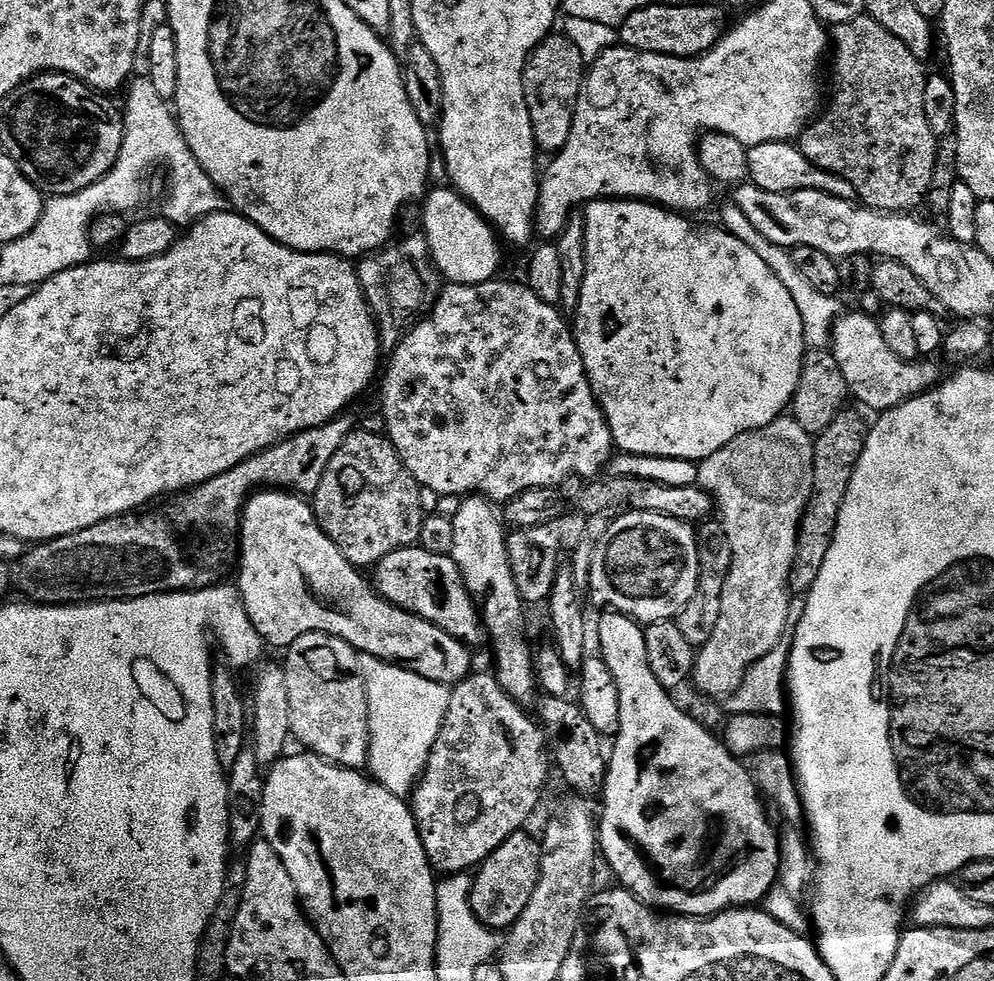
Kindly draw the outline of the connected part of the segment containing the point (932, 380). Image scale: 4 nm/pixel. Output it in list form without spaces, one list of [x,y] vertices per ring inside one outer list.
[[[856,310],[840,317],[832,331],[830,351],[838,366],[842,370],[842,378],[846,378],[849,393],[860,404],[865,404],[868,408],[873,408],[876,414],[889,412],[890,409],[912,400],[915,396],[921,396],[924,392],[930,392],[941,383],[940,368],[936,362],[913,362],[898,358],[890,346],[886,346],[886,338],[882,338],[879,319],[865,314],[863,311]]]

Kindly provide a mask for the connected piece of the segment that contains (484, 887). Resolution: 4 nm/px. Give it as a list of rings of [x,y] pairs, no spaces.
[[[527,831],[516,832],[490,858],[486,858],[475,873],[472,882],[472,909],[474,914],[488,928],[493,930],[511,929],[518,922],[522,910],[530,906],[534,890],[538,886],[542,866],[542,844],[539,839],[527,836]]]

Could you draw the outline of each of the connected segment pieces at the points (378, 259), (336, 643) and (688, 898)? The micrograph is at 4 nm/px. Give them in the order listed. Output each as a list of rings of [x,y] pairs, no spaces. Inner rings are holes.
[[[418,234],[398,240],[381,248],[379,252],[372,253],[371,256],[363,257],[358,264],[364,297],[376,317],[381,345],[388,350],[397,348],[400,339],[432,311],[442,287],[442,277],[432,261],[426,236]]]
[[[311,632],[298,638],[287,649],[288,664],[283,665],[286,688],[289,690],[291,735],[305,744],[309,753],[341,768],[360,770],[368,763],[370,722],[368,721],[368,691],[360,670],[361,653],[342,638],[325,632]]]
[[[611,610],[603,613],[596,632],[600,635],[599,659],[610,666],[610,674],[614,674],[614,682],[618,686],[618,702],[620,703],[620,730],[614,737],[616,745],[612,748],[612,756],[607,761],[607,776],[604,780],[602,799],[604,798],[604,813],[598,816],[598,848],[608,859],[612,872],[617,876],[619,887],[626,888],[636,895],[636,899],[643,900],[645,904],[657,909],[667,910],[672,914],[682,916],[715,916],[718,912],[725,912],[727,908],[746,908],[756,906],[763,901],[771,888],[777,887],[780,874],[780,842],[777,829],[770,821],[764,820],[766,804],[758,795],[756,781],[752,773],[744,768],[739,759],[728,751],[723,739],[711,736],[692,716],[687,716],[674,701],[671,700],[669,689],[654,678],[654,670],[650,670],[646,658],[646,638],[644,628],[635,620],[624,616],[620,612]]]

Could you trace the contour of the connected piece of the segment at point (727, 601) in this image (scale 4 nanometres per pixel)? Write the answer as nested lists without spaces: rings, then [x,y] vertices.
[[[781,418],[775,420],[765,428],[759,428],[753,432],[742,434],[738,438],[734,438],[734,442],[730,442],[726,446],[722,446],[722,450],[718,450],[718,454],[710,454],[710,458],[699,461],[700,479],[699,487],[705,488],[712,495],[715,507],[720,512],[719,523],[722,525],[729,539],[730,548],[733,551],[733,564],[726,578],[725,590],[722,592],[722,612],[721,618],[718,619],[718,624],[714,628],[714,634],[710,640],[698,648],[696,654],[696,665],[692,668],[691,683],[696,684],[696,688],[704,696],[713,696],[714,699],[723,701],[725,698],[734,695],[736,691],[744,687],[744,679],[749,670],[756,662],[764,656],[771,653],[778,646],[780,639],[789,631],[790,620],[788,624],[788,615],[792,612],[792,600],[794,601],[794,593],[789,588],[790,574],[792,567],[796,561],[796,543],[800,537],[800,520],[804,517],[804,512],[808,508],[808,503],[812,500],[812,491],[814,490],[814,450],[816,445],[813,437],[808,435],[806,430],[802,430],[802,426],[796,420],[791,418]]]

